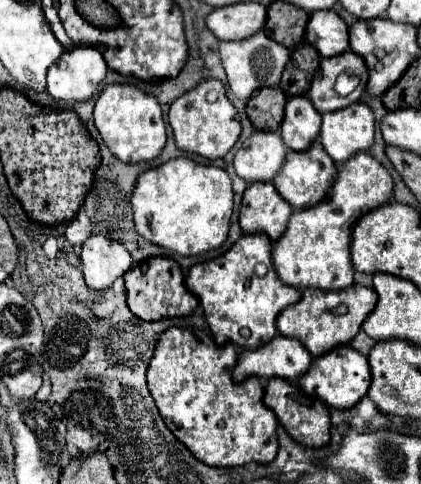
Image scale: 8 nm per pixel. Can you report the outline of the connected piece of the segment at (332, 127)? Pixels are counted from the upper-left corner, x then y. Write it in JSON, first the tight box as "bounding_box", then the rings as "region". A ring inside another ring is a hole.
{"bounding_box":[318,100,374,164],"region":[[[358,100],[342,110],[322,114],[318,140],[336,164],[344,164],[356,152],[366,152],[374,142],[372,108]]]}

